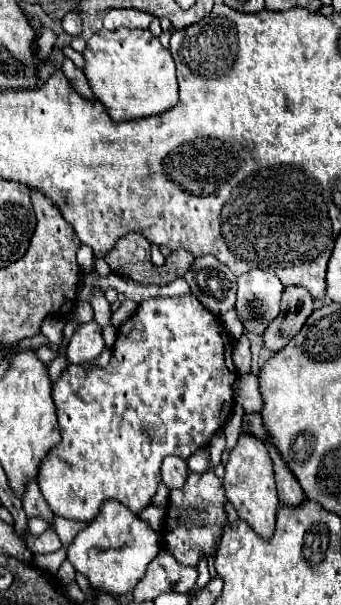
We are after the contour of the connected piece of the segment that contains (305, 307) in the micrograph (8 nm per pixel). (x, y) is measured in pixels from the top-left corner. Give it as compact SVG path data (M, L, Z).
M302 286L286 288L282 294L280 314L276 316L276 320L268 324L268 328L262 334L264 348L268 348L270 352L280 352L292 340L292 336L300 332L312 310L314 310L314 300L306 288Z

